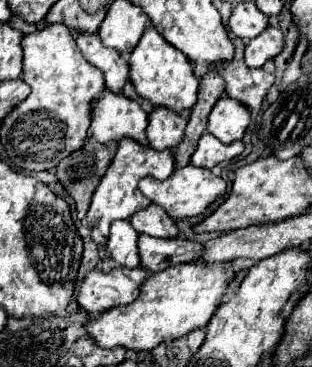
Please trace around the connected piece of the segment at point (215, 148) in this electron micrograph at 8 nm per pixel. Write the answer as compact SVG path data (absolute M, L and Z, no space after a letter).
M204 132L198 140L198 146L190 158L190 164L202 166L202 168L212 168L224 160L230 160L234 156L238 156L244 150L242 142L232 142L232 144L224 144L220 142L216 136Z

